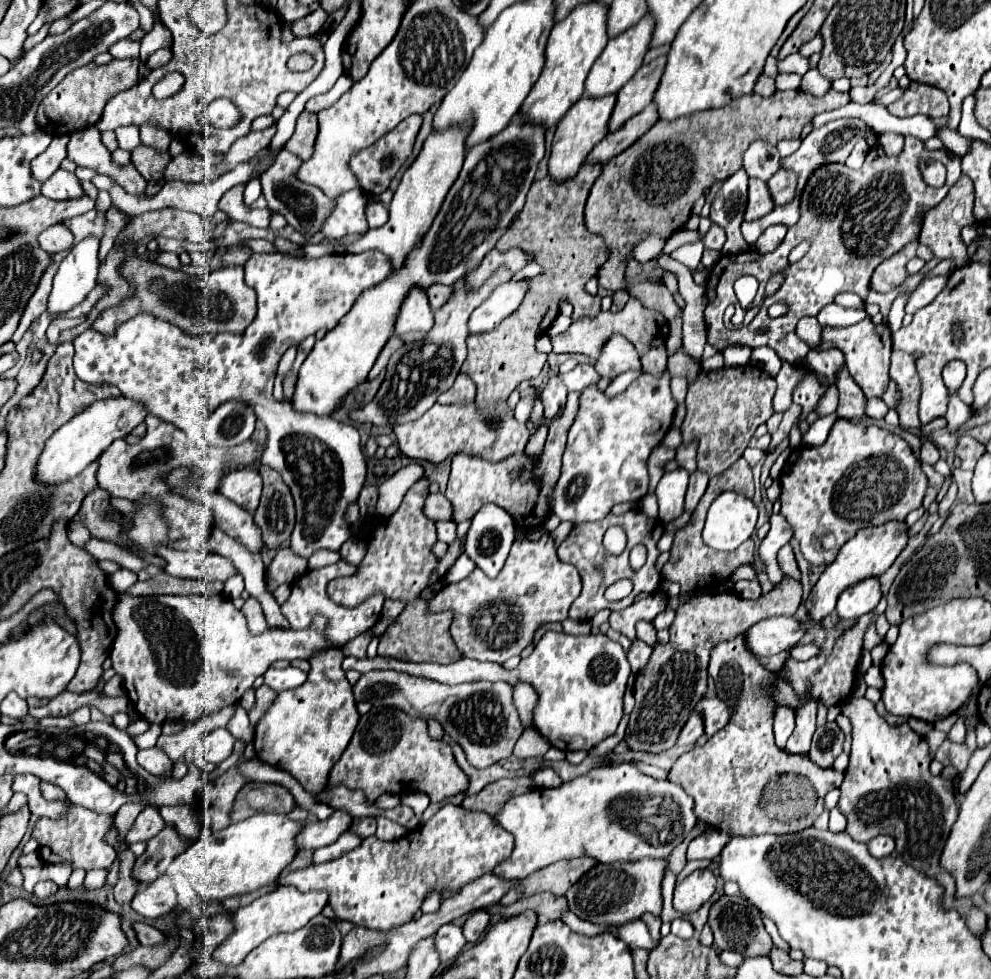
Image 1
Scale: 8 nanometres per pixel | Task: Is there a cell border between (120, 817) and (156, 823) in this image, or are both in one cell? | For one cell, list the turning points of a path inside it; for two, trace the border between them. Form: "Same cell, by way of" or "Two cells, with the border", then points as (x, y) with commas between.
Two cells, with the border (124, 843), (125, 834), (128, 832), (128, 829), (133, 825), (135, 818), (148, 805)

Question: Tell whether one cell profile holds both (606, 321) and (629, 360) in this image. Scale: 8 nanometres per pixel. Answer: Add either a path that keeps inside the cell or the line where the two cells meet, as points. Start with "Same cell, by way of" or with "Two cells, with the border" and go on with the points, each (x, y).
Two cells, with the border (593, 361), (599, 357), (607, 340), (610, 340), (612, 335), (619, 334), (622, 334), (635, 346), (640, 356)

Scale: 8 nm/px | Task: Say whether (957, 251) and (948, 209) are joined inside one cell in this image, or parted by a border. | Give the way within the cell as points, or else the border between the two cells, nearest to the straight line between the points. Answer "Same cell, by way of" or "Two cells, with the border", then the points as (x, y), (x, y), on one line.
Same cell, by way of (951, 230)

